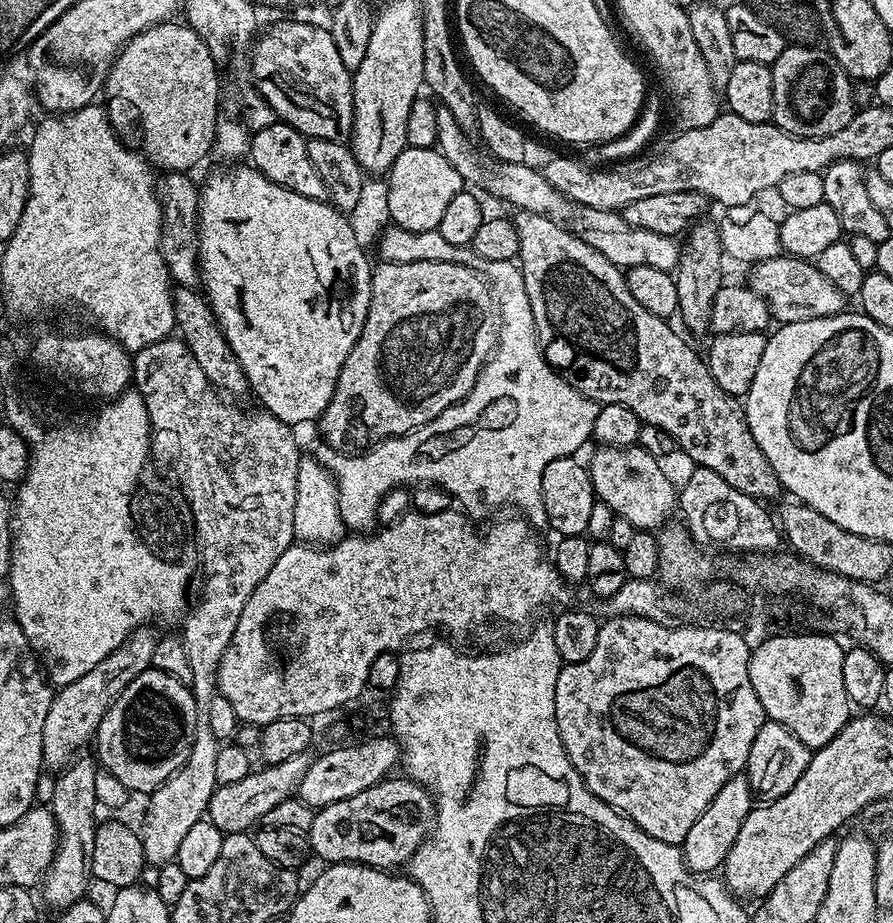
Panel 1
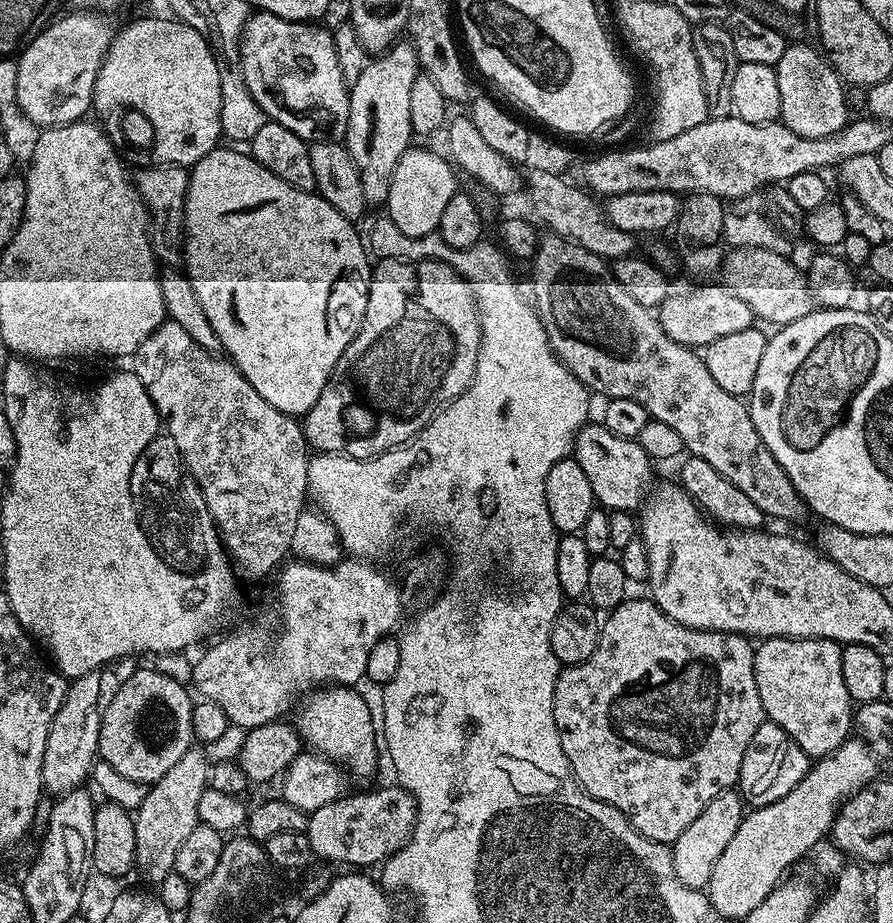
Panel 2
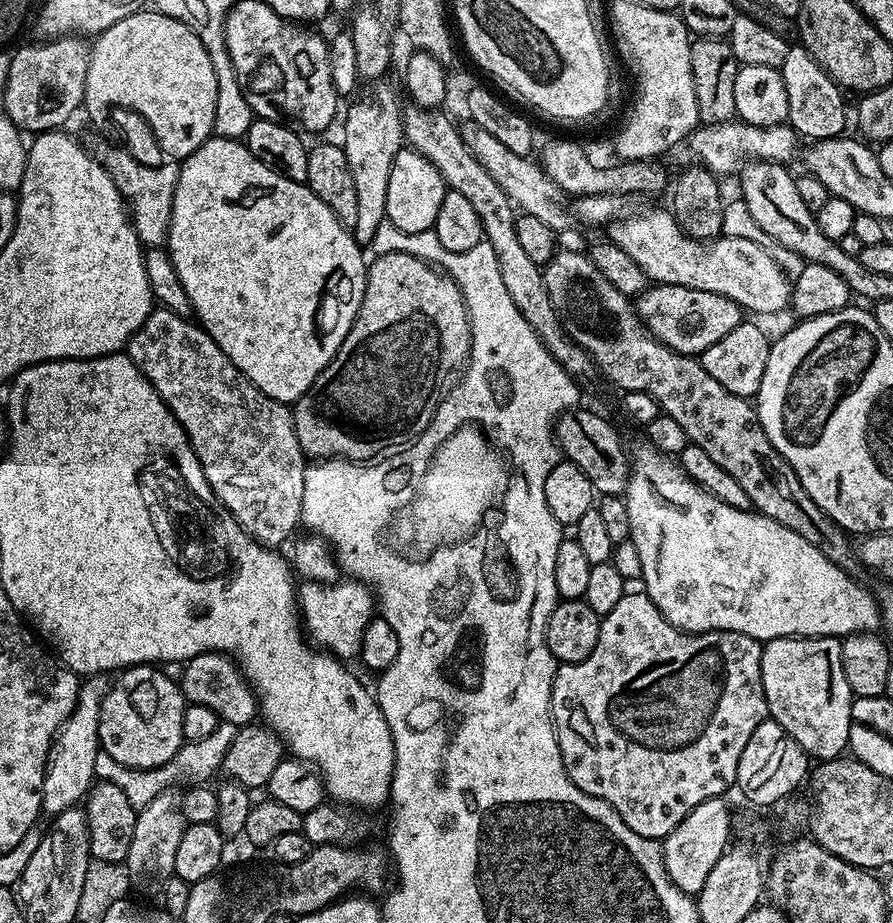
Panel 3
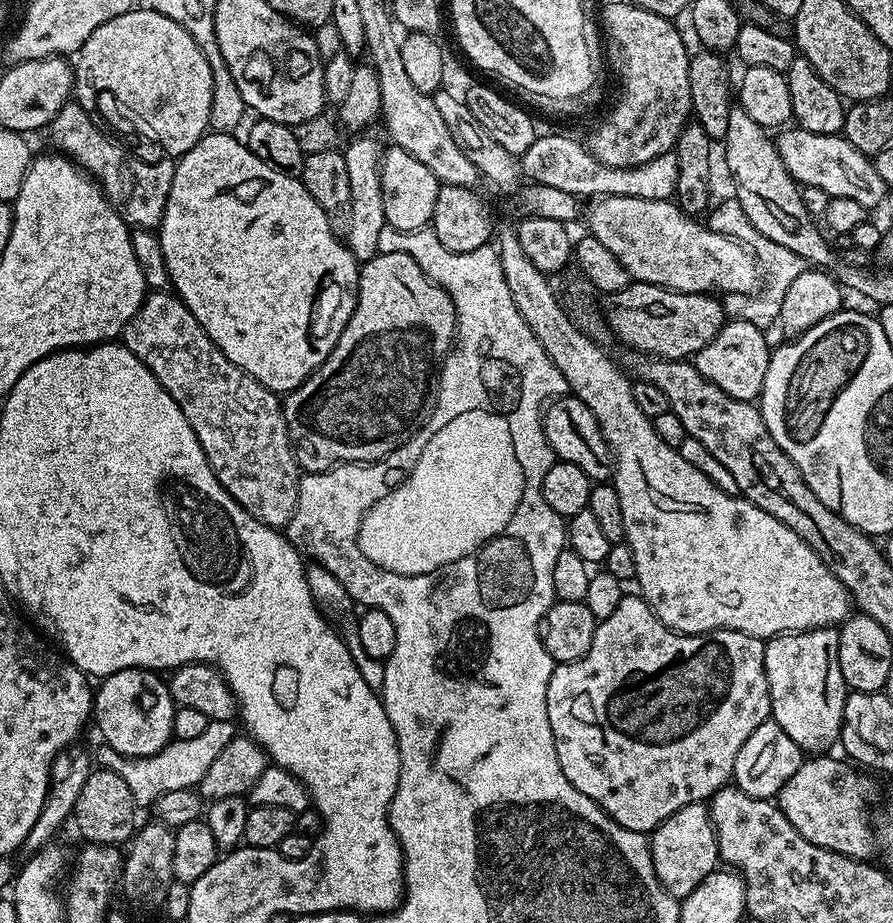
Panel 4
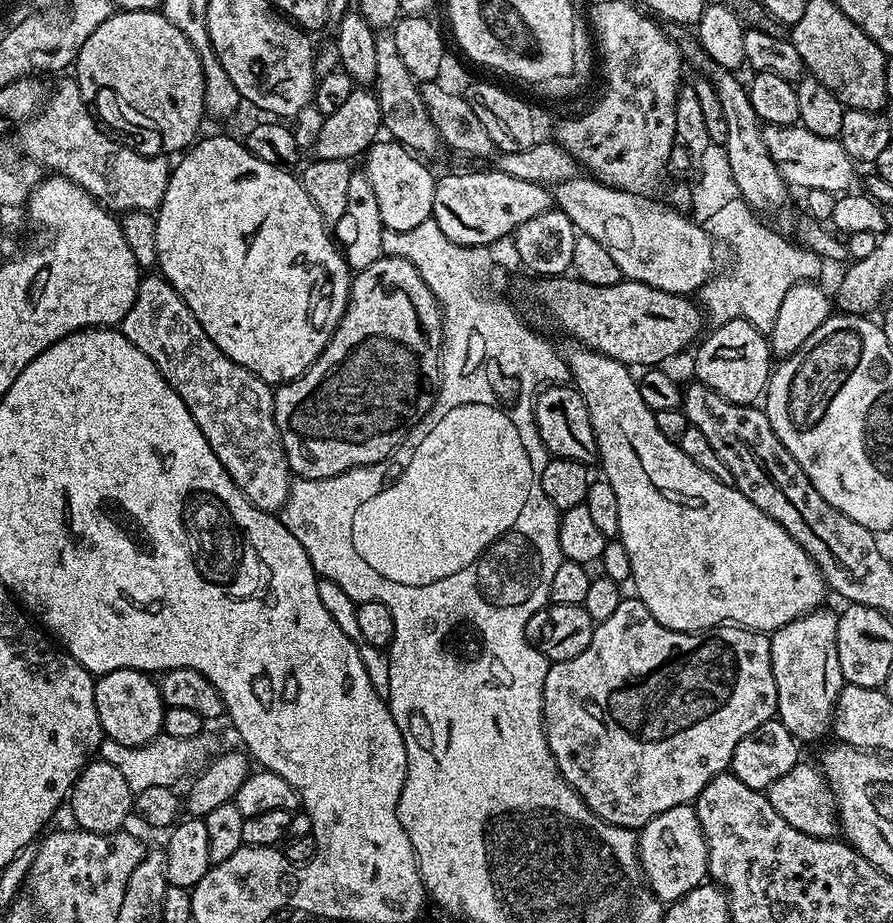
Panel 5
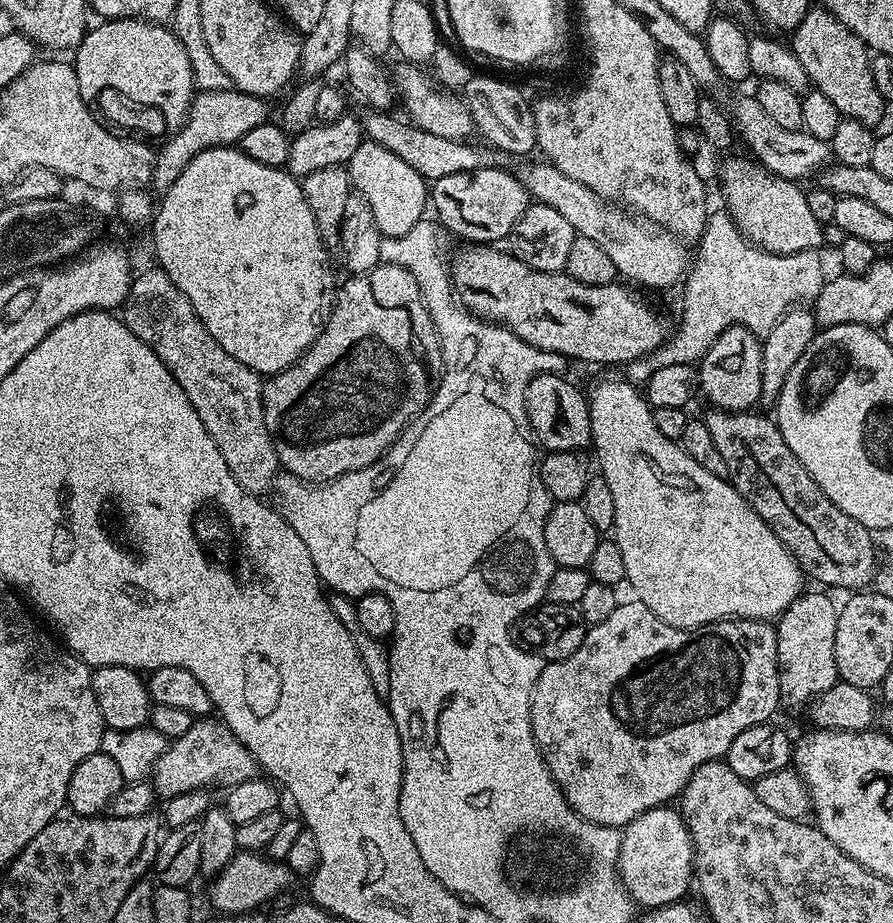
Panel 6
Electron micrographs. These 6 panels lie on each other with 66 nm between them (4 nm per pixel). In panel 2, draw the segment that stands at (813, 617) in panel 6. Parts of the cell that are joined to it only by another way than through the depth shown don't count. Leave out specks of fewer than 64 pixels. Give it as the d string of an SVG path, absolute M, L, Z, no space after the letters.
M789 636L761 639L754 648L754 682L758 682L765 717L786 730L809 758L831 756L854 728L854 708L842 682L840 649L834 640L792 640Z

